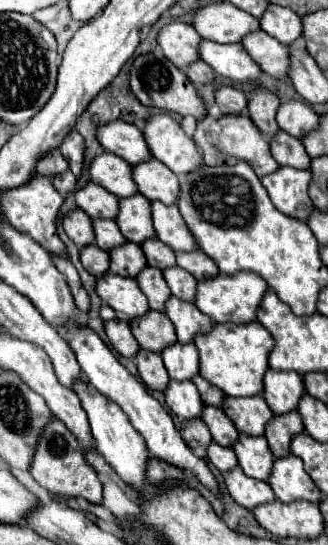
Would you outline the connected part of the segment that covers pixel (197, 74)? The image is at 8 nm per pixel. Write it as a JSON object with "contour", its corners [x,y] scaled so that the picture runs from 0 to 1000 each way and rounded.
{"contour":[[[591,110],[573,125],[567,125],[567,139],[573,147],[591,154],[591,158],[616,158],[616,154],[634,154],[659,143],[659,132],[628,121],[616,110]]]}

